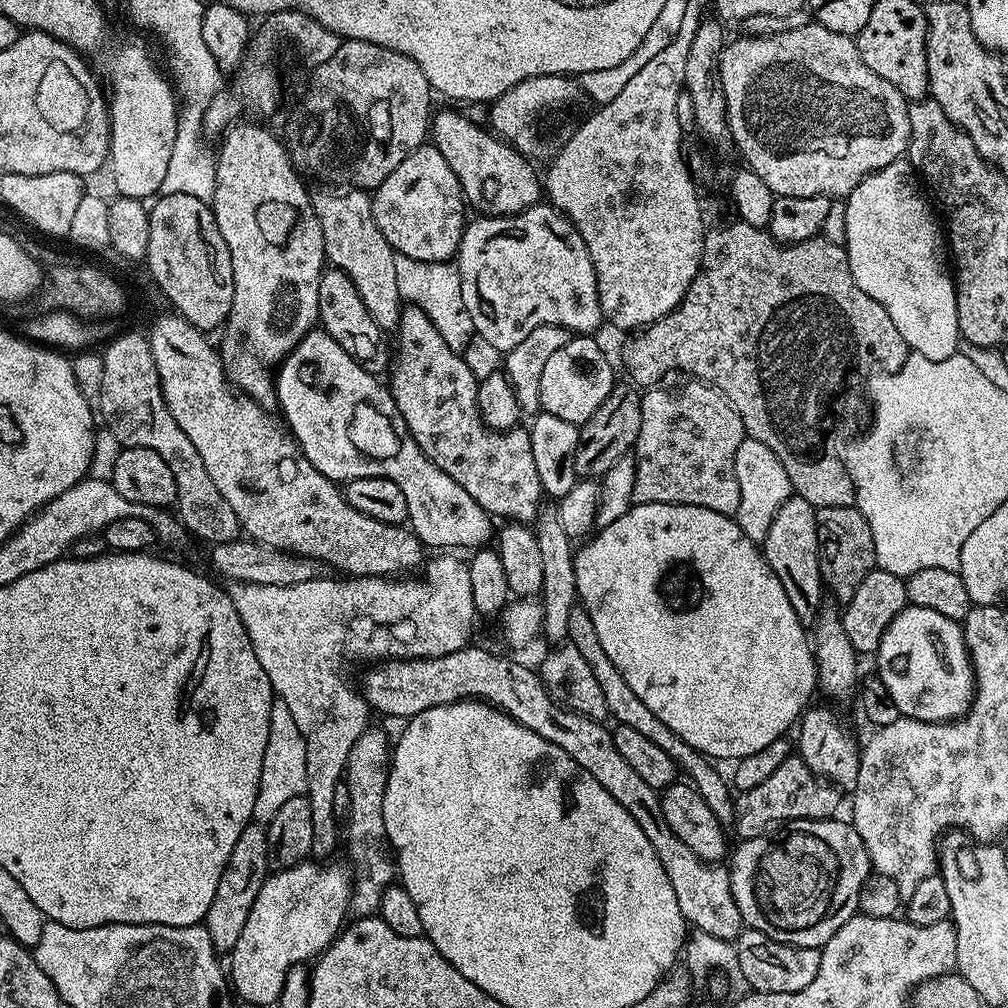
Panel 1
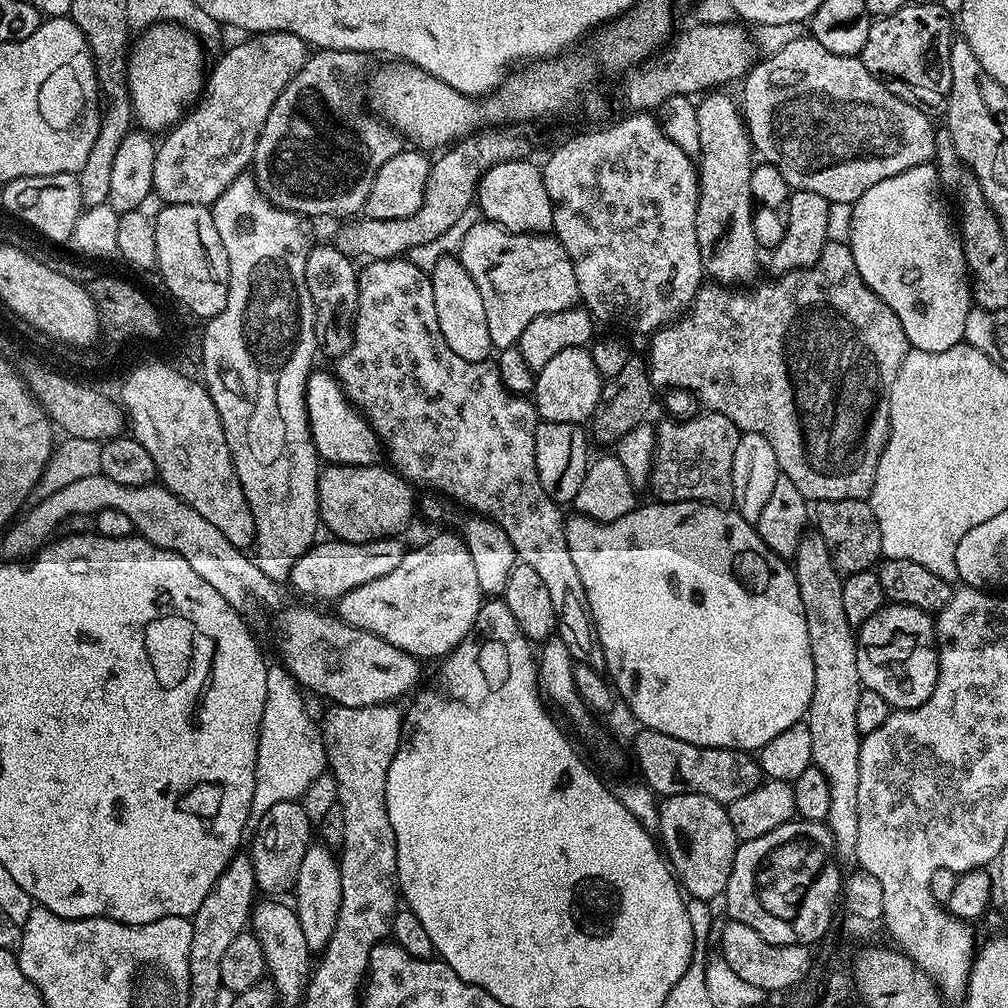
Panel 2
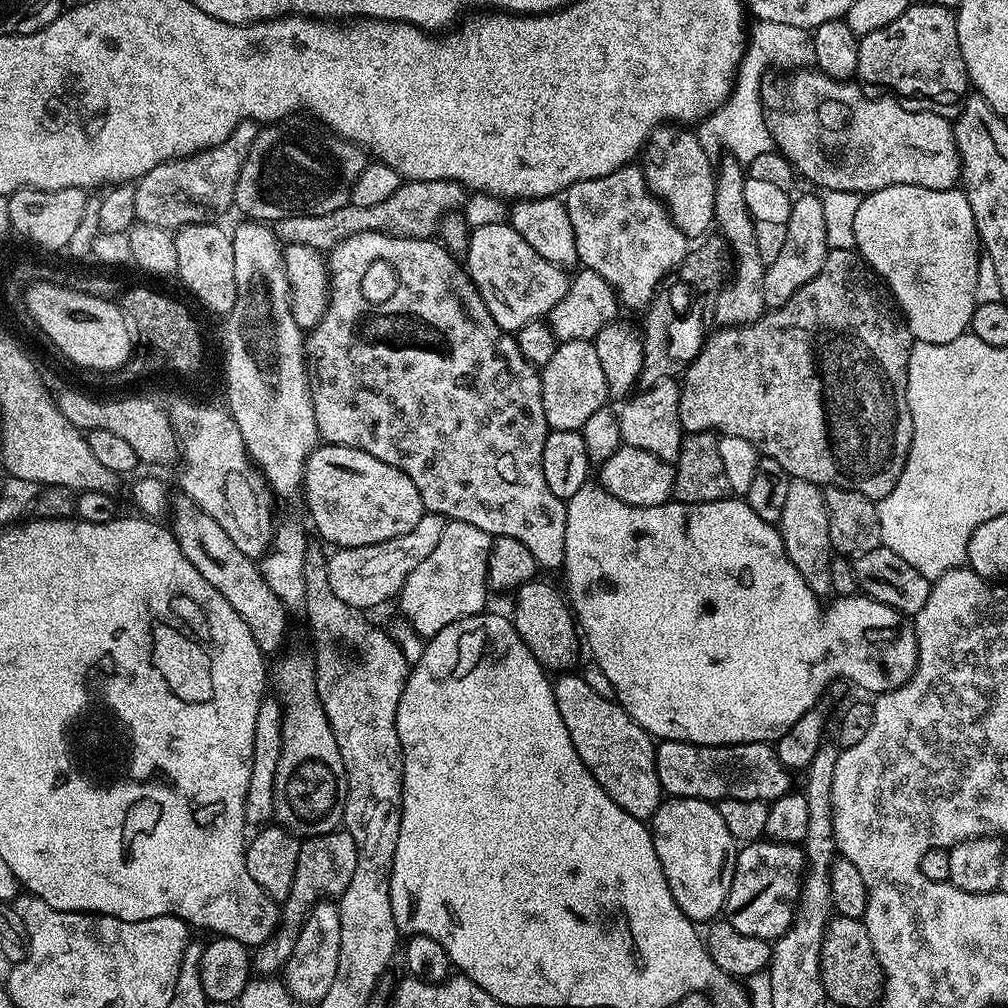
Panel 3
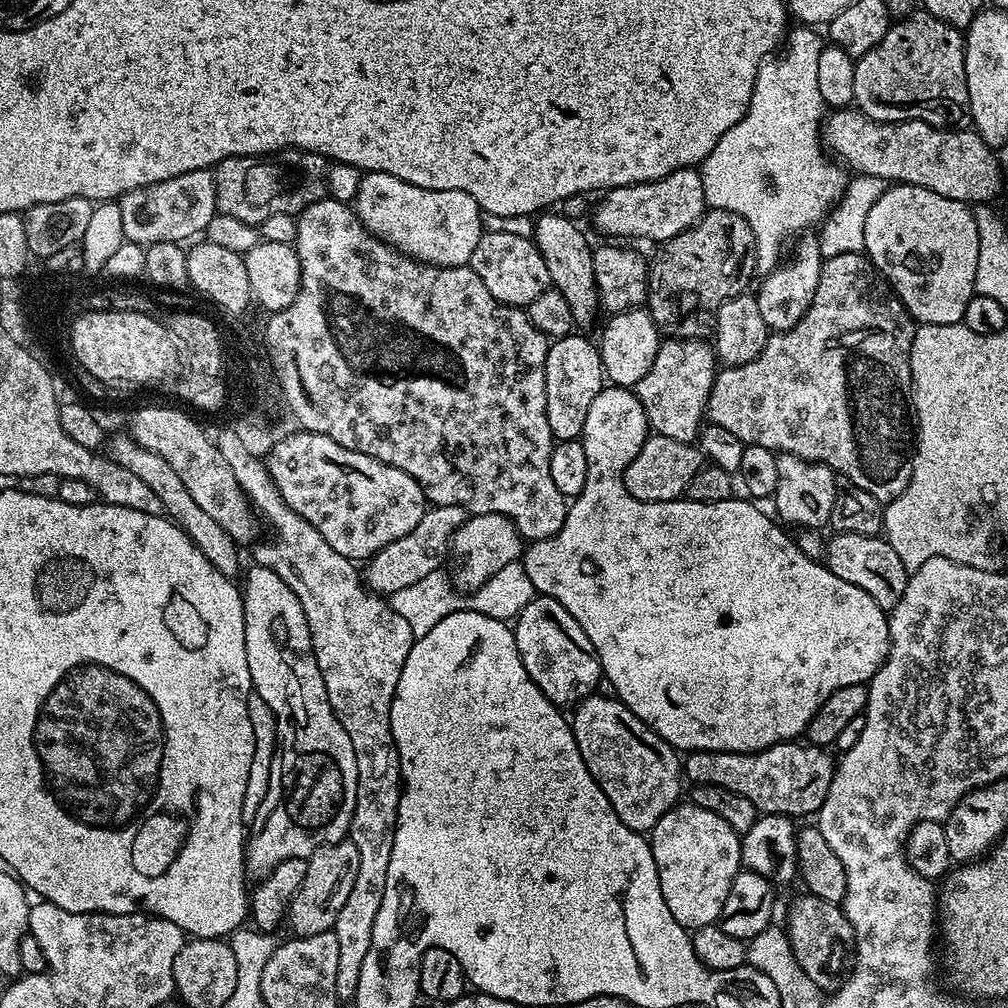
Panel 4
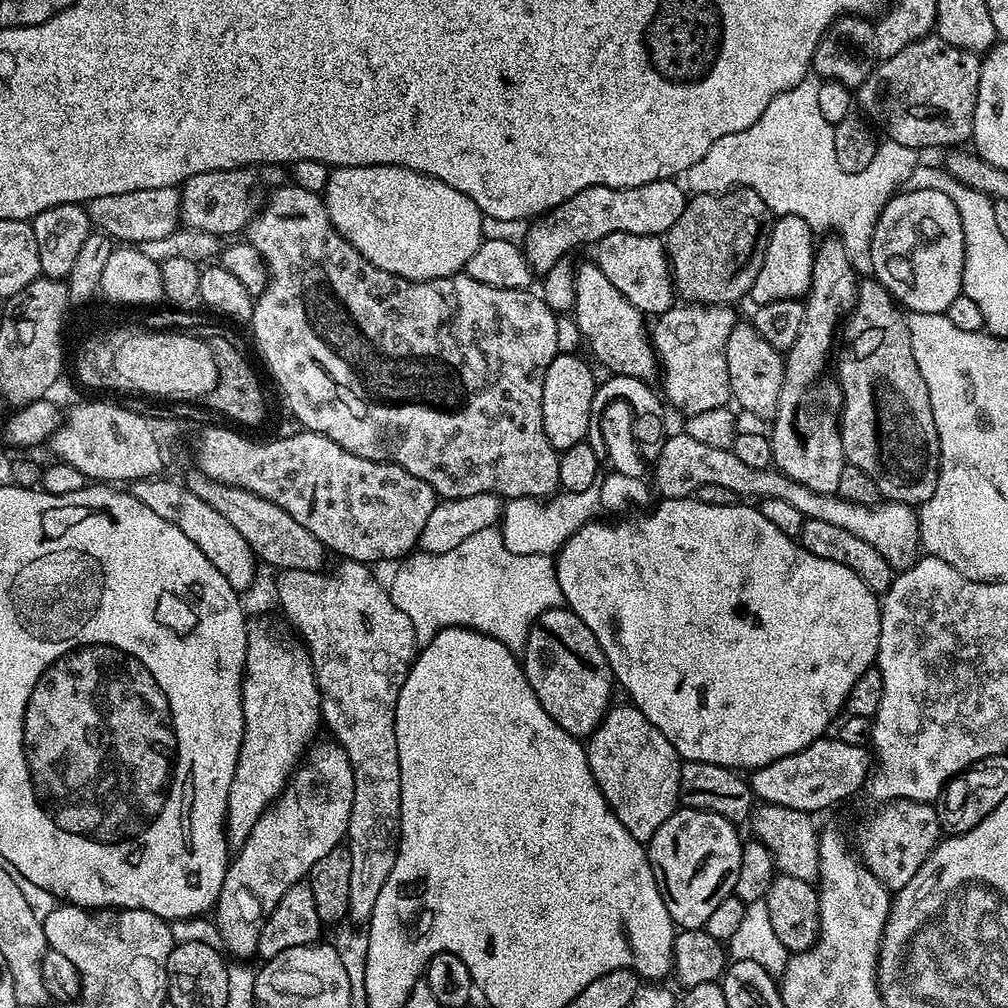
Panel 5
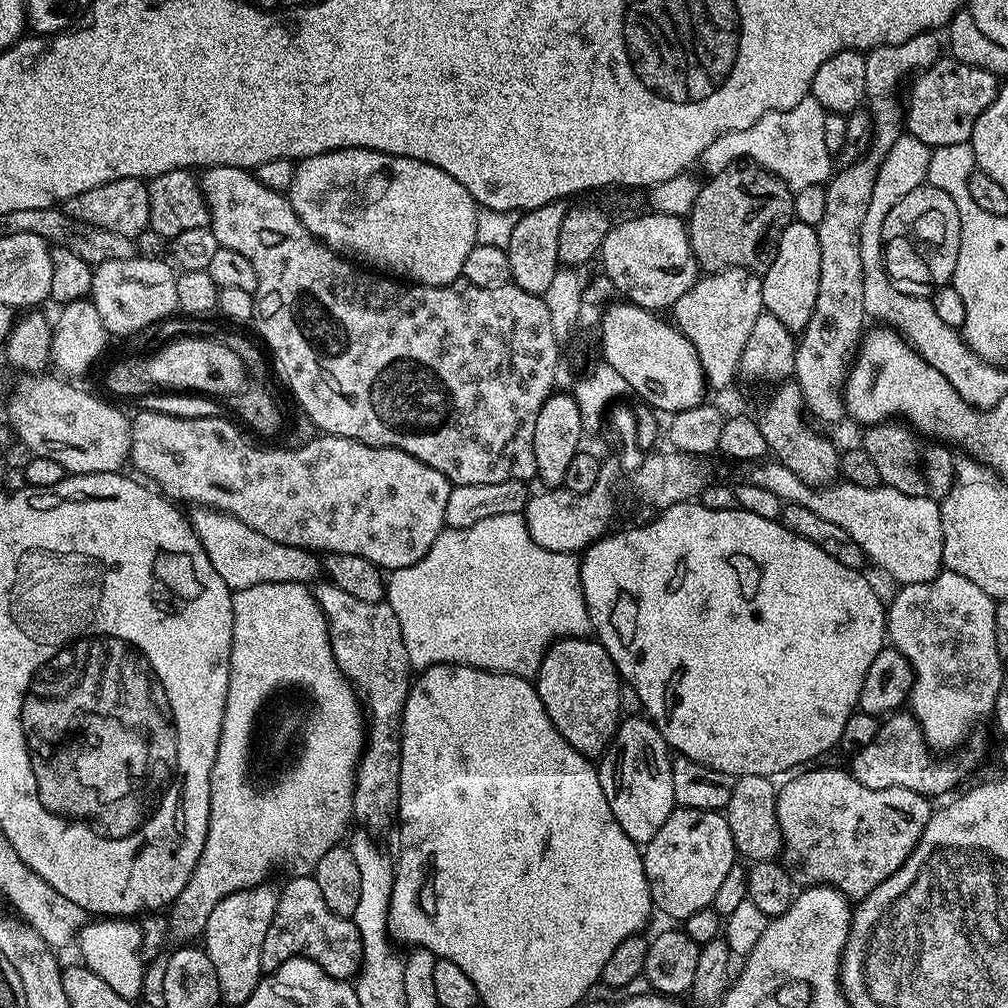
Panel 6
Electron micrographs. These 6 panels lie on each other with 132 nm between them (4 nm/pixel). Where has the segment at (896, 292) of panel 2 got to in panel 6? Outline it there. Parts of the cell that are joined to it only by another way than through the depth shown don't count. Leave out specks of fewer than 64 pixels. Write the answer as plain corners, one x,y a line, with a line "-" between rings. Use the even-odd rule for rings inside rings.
921,186
910,190
906,198
902,198
886,214
886,222
882,226
882,242
884,243
884,268
894,286
907,296
931,297
938,288
949,283
954,274
954,266
958,262
958,242
960,241
960,223
958,222
958,206
954,206
954,198
950,194
942,194
942,190
931,186

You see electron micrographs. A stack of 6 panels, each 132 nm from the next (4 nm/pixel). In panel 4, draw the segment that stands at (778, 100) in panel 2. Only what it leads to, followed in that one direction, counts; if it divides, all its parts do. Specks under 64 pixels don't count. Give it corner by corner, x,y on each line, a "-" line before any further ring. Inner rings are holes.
852,106
833,111
831,115
822,124
823,147
845,169
853,168
853,173
922,186
934,190
934,194
942,194
942,198
954,198
969,206
992,202
988,200
1004,188
1004,172
999,158
992,153
993,145
986,143
975,130
935,128
921,120
881,124

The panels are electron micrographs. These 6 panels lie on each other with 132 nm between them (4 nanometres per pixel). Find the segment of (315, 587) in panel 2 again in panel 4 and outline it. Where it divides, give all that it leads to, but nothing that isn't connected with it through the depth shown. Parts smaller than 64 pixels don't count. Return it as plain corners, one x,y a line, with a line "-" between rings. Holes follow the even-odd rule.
458,506
429,507
422,514
422,522
406,534
406,538
398,538
398,542
390,542
378,554
374,554
363,565
362,579
371,591
377,594
391,594
403,590
406,586
414,586
414,582
422,582
426,574
441,571
444,559
449,559
452,547
452,536
464,524
466,513

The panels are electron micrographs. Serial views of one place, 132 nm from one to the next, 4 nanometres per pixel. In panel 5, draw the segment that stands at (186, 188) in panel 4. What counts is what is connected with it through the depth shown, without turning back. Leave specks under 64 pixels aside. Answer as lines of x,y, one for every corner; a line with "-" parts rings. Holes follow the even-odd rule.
147,188
130,190
126,194
106,194
106,198
87,201
88,216
92,219
93,229
105,232
113,241
128,246
139,246
157,238
166,238
181,227
180,188

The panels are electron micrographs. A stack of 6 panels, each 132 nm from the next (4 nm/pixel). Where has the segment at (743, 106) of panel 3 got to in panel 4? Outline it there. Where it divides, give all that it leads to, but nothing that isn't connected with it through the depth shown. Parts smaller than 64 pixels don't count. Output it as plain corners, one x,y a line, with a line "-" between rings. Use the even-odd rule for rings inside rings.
815,27
794,28
787,33
782,51
765,60
756,71
754,94
744,117
734,126
730,126
730,130
726,130
722,138
718,138
718,146
714,146
714,150
710,150
707,158
698,165
705,205
709,209
733,211
749,223
756,239
756,267
764,274
777,267
776,251
784,238
791,232
799,233
804,230
799,228
804,228
807,224
819,225
840,199
846,185
845,169
829,159
822,147
818,54
826,44
822,36
820,41
820,36
816,33
819,31

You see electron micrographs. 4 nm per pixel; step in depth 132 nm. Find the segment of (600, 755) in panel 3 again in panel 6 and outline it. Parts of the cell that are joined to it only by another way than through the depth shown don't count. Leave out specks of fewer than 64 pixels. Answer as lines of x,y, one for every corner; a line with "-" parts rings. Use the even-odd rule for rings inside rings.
643,715
621,719
608,749
598,760
602,794
618,818
618,826
637,846
643,846
662,830
662,822
678,807
674,798
672,756
662,734

